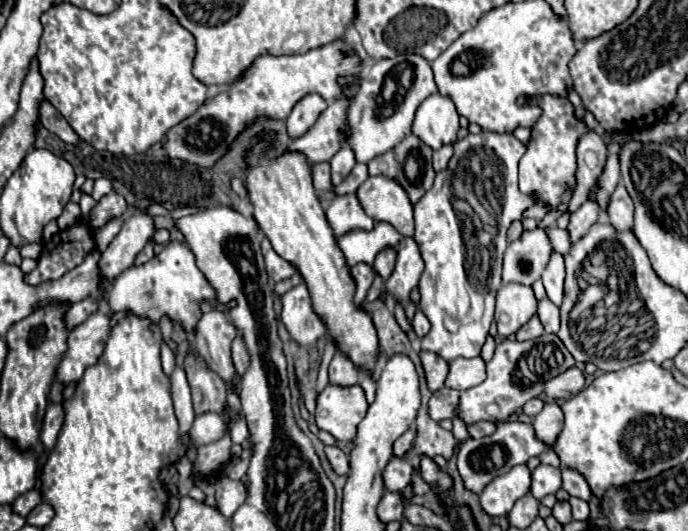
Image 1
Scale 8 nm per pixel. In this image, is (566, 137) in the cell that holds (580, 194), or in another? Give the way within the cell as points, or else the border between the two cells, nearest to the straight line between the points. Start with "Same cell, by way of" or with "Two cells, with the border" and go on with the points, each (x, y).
Two cells, with the border (573, 188), (576, 186), (575, 172), (577, 169), (577, 144), (579, 138), (588, 129)

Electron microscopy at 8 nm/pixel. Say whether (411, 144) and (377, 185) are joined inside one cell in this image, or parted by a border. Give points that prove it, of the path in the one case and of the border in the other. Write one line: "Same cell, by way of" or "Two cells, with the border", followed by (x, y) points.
Two cells, with the border (368, 176), (383, 175), (396, 180), (396, 183), (401, 184), (404, 191), (407, 191), (408, 199), (411, 199), (411, 202), (414, 203)

